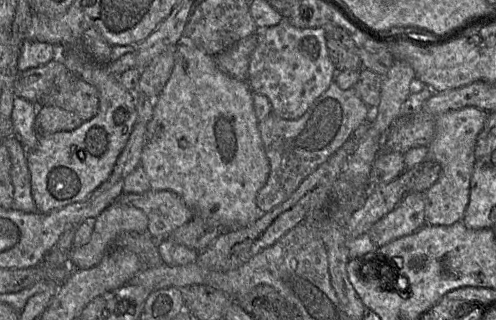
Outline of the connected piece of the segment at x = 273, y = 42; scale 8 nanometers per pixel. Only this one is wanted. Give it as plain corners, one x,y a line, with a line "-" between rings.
283,19
278,25
264,29
257,29
257,46
249,61
247,83
253,93
266,96
272,107
272,113
286,120
299,119
335,81
337,70
329,56
326,45
324,27
297,28

